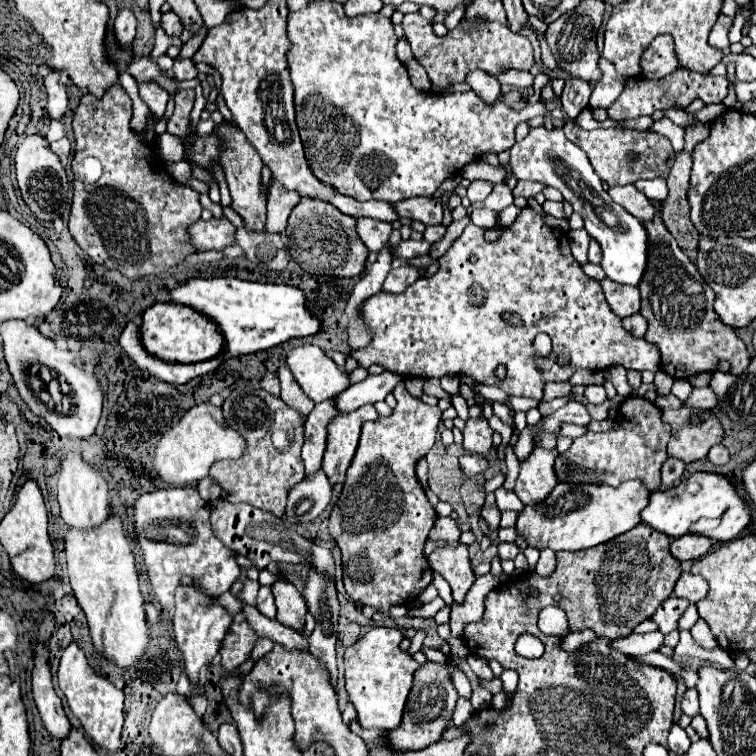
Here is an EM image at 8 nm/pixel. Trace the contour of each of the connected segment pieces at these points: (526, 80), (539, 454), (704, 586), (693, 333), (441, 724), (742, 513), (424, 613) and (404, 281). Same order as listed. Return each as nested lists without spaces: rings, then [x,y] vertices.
[[[512,70],[512,72],[504,72],[504,76],[498,76],[500,84],[510,84],[510,86],[518,86],[518,88],[528,88],[534,82],[534,76],[530,72],[520,72],[520,70]]]
[[[536,446],[532,456],[520,464],[514,492],[526,506],[542,504],[558,484],[558,478],[554,474],[556,456],[556,450],[544,450]]]
[[[682,572],[682,576],[678,578],[676,586],[674,586],[674,596],[678,598],[686,598],[690,602],[698,602],[708,594],[710,586],[702,576],[694,576],[690,572]]]
[[[656,204],[656,220],[652,224],[644,224],[650,236],[648,244],[648,268],[644,272],[644,280],[640,282],[640,292],[642,292],[642,310],[640,314],[648,322],[648,332],[644,340],[654,344],[660,350],[660,370],[664,370],[668,376],[676,380],[686,380],[690,376],[702,374],[702,372],[716,372],[720,370],[720,362],[726,360],[730,364],[730,372],[740,376],[748,364],[750,364],[750,354],[746,350],[746,344],[736,336],[736,332],[720,322],[720,318],[714,312],[714,292],[708,284],[704,284],[698,268],[688,260],[688,256],[678,248],[674,236],[664,228],[660,216],[660,204]]]
[[[426,662],[414,672],[414,686],[410,690],[406,708],[404,708],[404,720],[400,728],[388,732],[390,746],[394,750],[420,750],[430,746],[432,742],[438,742],[444,734],[444,730],[450,726],[454,706],[458,700],[458,692],[450,678],[450,668],[446,664],[438,662]]]
[[[710,472],[692,474],[692,482],[696,482],[700,486],[698,492],[692,496],[684,490],[684,484],[664,490],[664,492],[654,492],[650,496],[650,504],[642,510],[642,522],[658,532],[664,532],[670,538],[678,538],[678,536],[690,534],[690,526],[694,522],[698,522],[700,518],[716,518],[716,520],[720,520],[720,524],[716,526],[716,532],[712,538],[718,542],[728,542],[728,540],[736,538],[750,522],[750,508],[736,494],[734,484],[726,476],[710,474]]]
[[[434,598],[434,600],[428,602],[428,604],[420,604],[418,608],[410,608],[406,616],[408,616],[408,618],[414,618],[414,616],[418,616],[418,618],[434,618],[434,614],[436,614],[442,606],[444,606],[442,598]]]
[[[404,266],[404,268],[394,268],[394,270],[390,270],[390,274],[388,274],[388,278],[386,278],[382,290],[384,290],[384,292],[398,294],[398,292],[406,290],[418,276],[420,276],[418,268],[408,268],[408,266]]]

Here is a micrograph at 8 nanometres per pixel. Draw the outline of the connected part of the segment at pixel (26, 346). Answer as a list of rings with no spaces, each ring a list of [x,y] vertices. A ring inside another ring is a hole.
[[[24,320],[2,322],[2,340],[4,340],[4,354],[6,354],[6,362],[10,366],[10,374],[14,378],[14,384],[16,384],[22,400],[28,404],[28,408],[36,416],[42,416],[60,436],[72,436],[72,438],[80,438],[80,440],[90,438],[94,434],[96,426],[98,426],[98,420],[100,420],[100,414],[102,414],[102,400],[104,400],[102,388],[96,382],[94,374],[86,372],[82,362],[76,360],[72,352],[56,348],[56,344],[50,338],[42,336],[34,326],[26,324]],[[34,364],[44,364],[50,370],[54,370],[58,376],[64,376],[64,380],[70,384],[72,396],[74,396],[70,410],[60,410],[60,412],[48,410],[48,406],[32,392],[32,388],[28,386],[28,370]]]

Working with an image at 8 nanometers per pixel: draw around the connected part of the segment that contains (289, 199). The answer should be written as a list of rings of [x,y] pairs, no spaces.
[[[272,180],[270,192],[268,192],[268,220],[266,220],[266,232],[284,232],[288,216],[292,208],[300,202],[300,194],[286,190],[280,186],[280,182]]]

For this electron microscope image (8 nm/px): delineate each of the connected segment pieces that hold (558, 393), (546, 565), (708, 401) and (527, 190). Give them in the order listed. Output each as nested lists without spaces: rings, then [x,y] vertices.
[[[548,382],[544,386],[542,401],[550,401],[558,397],[568,396],[573,386],[568,382]]]
[[[542,550],[540,552],[540,560],[536,564],[536,572],[540,576],[550,576],[550,572],[554,571],[556,566],[556,555],[552,550]]]
[[[710,386],[704,388],[694,388],[686,406],[696,406],[700,410],[712,410],[718,404],[718,396],[714,394],[714,390]]]
[[[518,180],[516,188],[514,188],[514,196],[524,196],[524,198],[532,198],[534,194],[542,192],[546,188],[546,184],[540,182],[530,182],[530,180]]]

